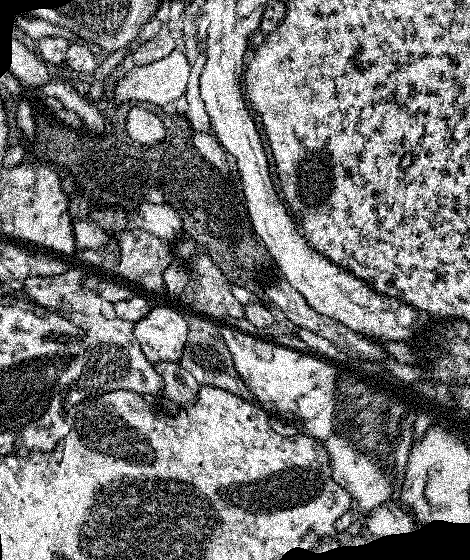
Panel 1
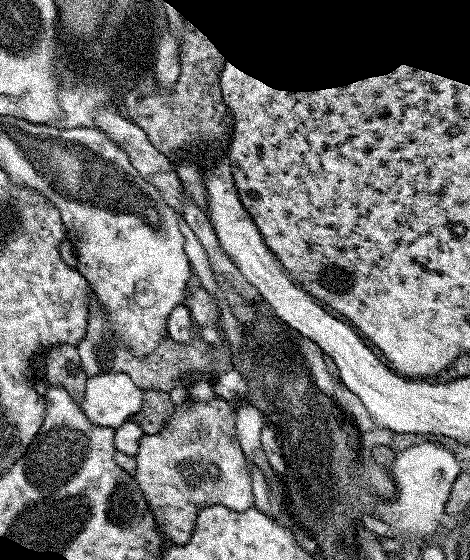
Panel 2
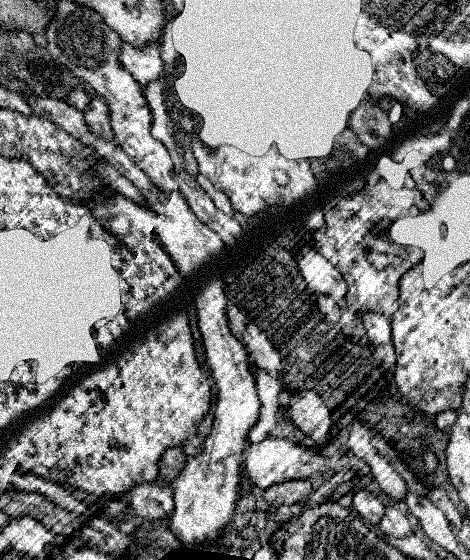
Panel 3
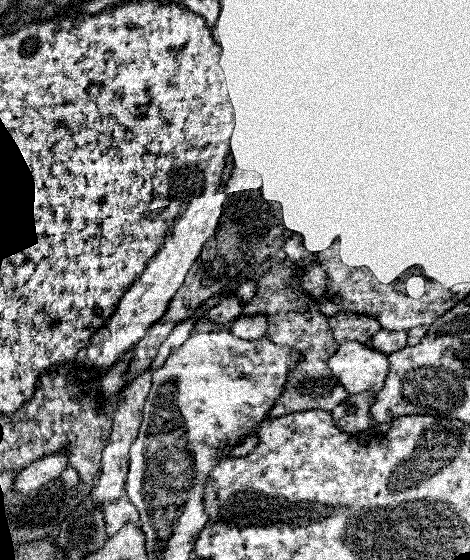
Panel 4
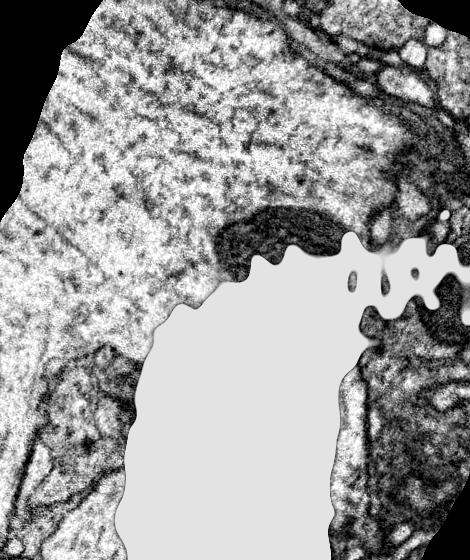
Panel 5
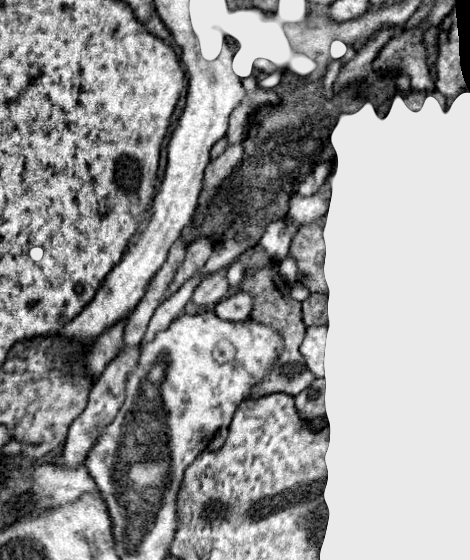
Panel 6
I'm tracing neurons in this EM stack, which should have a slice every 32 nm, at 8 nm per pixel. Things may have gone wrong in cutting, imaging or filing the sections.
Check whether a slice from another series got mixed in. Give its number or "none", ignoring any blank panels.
5

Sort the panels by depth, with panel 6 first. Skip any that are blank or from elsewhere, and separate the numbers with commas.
6, 2, 4, 1, 3

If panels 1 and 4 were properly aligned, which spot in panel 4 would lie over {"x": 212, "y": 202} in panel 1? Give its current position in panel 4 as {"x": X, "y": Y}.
{"x": 260, "y": 204}

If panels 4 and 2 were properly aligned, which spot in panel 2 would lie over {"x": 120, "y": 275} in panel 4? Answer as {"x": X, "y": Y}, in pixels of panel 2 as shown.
{"x": 274, "y": 229}

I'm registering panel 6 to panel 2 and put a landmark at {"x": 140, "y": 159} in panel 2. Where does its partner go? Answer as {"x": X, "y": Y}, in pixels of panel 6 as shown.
{"x": 104, "y": 414}

